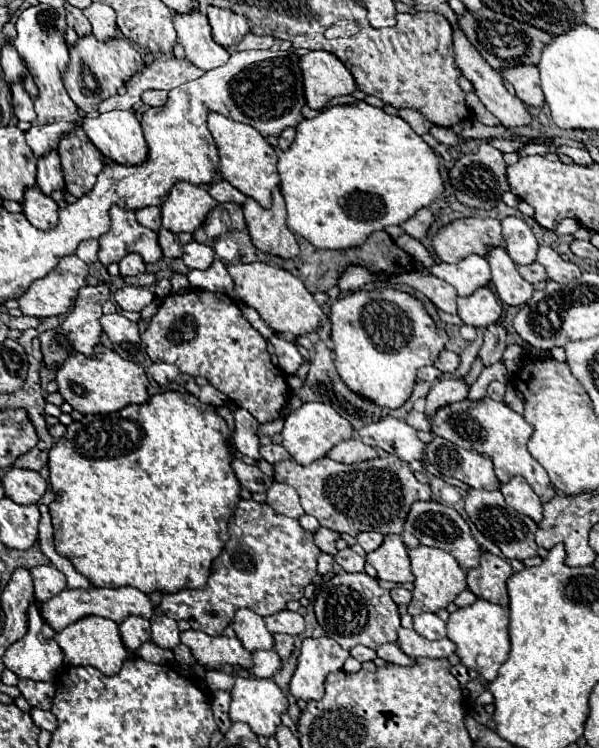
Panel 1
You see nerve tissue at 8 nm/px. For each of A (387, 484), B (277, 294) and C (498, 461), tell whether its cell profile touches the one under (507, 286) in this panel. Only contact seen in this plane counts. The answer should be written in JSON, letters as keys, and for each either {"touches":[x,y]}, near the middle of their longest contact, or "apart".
{"A":"apart","B":"apart","C":"apart"}

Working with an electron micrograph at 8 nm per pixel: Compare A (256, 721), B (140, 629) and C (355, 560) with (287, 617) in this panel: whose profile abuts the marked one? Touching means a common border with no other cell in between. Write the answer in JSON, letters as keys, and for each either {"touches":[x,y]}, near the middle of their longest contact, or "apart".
{"A":"apart","B":"apart","C":"apart"}

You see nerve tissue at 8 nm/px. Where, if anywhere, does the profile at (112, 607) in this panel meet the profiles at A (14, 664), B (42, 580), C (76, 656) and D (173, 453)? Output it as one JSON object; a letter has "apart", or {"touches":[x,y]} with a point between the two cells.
{"A":{"touches":[45,619]},"B":{"touches":[54,595]},"C":{"touches":[89,615]},"D":{"touches":[133,586]}}

